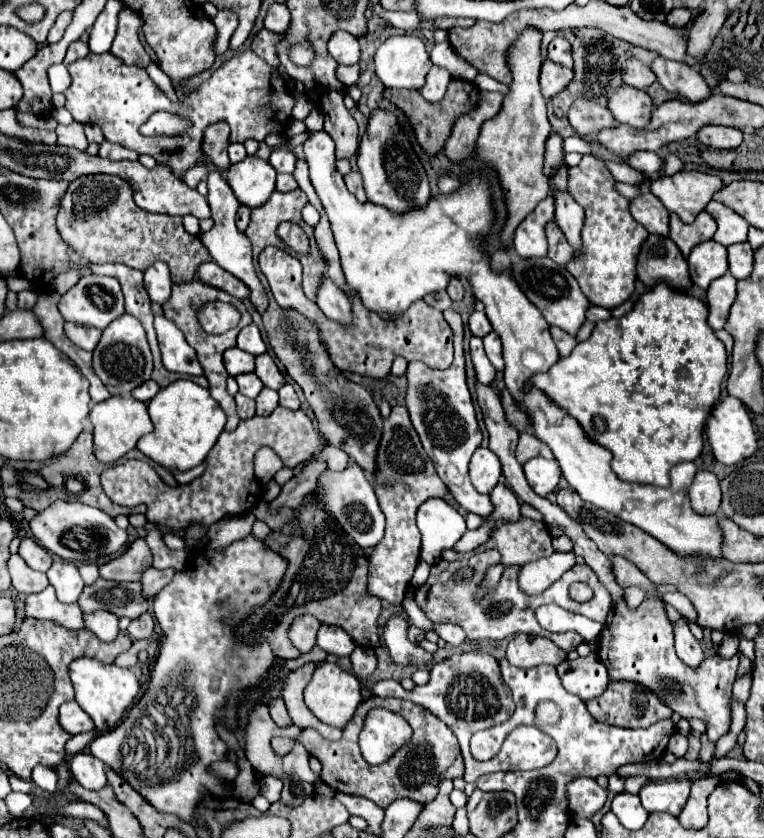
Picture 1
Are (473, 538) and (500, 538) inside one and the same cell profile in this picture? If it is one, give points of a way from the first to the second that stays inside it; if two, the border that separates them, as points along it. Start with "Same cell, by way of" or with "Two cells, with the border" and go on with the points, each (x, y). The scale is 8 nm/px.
Two cells, with the border (476, 552), (477, 547), (484, 545), (488, 541), (489, 535), (493, 532), (494, 524)

